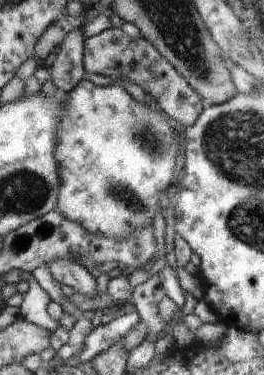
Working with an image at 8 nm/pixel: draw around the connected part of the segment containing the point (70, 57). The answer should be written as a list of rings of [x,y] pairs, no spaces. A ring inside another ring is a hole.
[[[75,29],[66,34],[60,52],[51,66],[51,79],[62,94],[66,94],[85,78],[83,30]]]

